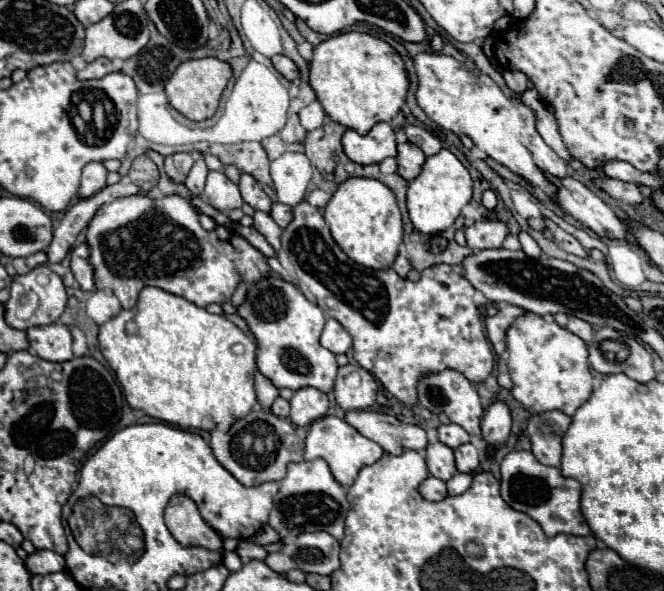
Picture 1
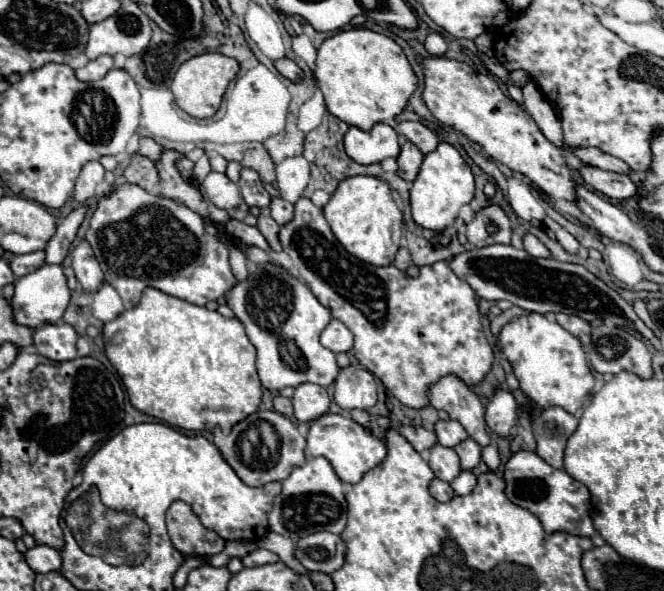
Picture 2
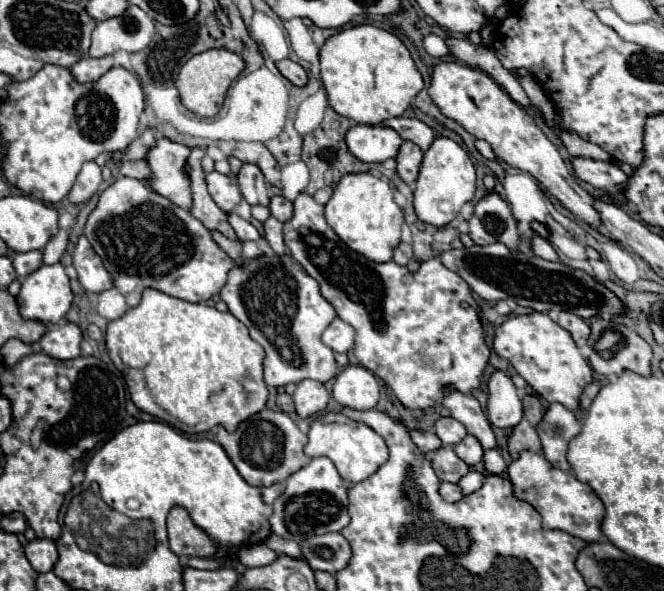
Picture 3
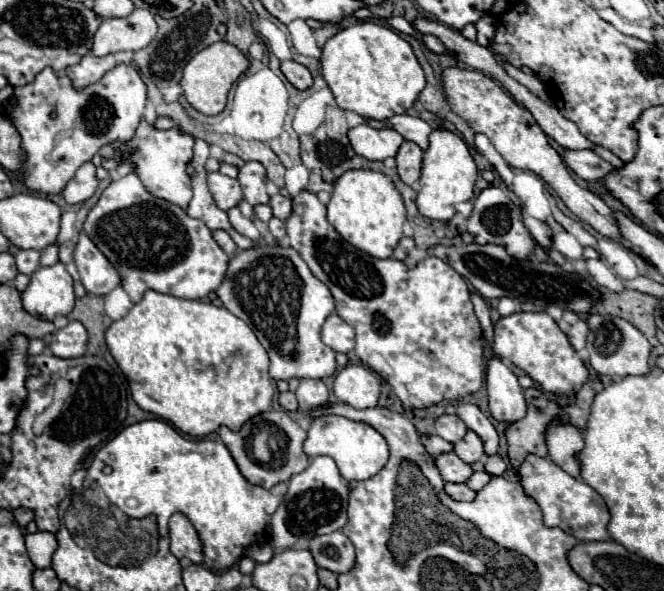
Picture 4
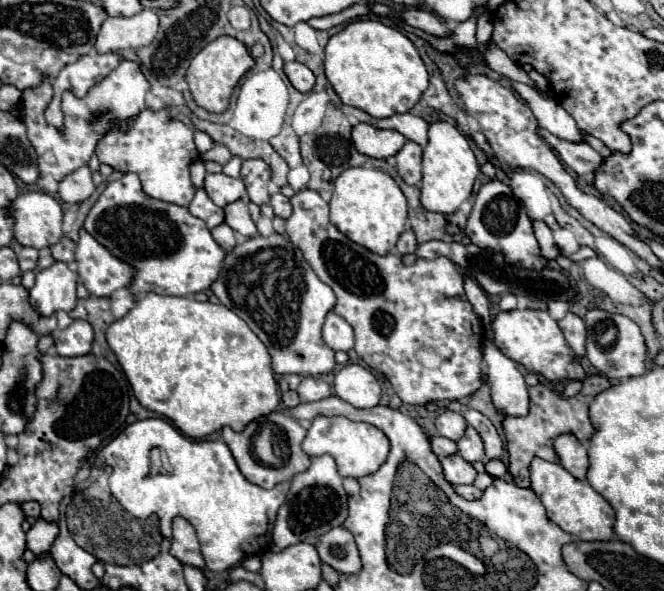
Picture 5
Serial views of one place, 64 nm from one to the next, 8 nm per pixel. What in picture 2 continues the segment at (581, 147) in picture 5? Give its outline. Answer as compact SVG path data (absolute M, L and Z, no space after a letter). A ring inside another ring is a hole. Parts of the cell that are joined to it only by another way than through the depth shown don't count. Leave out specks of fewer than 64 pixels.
M584 164L580 168L580 174L586 184L590 184L594 190L610 198L622 200L622 198L630 198L636 194L636 184L628 176L620 176L618 172L608 172L608 170Z

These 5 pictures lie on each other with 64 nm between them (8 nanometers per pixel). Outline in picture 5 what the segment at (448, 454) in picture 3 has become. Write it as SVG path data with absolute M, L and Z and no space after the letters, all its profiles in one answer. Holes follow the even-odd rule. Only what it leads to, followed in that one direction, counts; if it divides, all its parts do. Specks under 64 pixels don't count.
M454 454L448 458L442 458L442 468L444 476L450 484L474 484L476 480L476 470L472 464L468 464L462 456Z

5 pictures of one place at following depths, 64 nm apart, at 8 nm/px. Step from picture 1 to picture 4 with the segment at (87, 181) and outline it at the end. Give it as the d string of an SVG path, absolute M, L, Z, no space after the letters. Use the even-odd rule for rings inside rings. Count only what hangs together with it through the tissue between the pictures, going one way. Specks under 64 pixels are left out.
M86 162L80 166L76 176L62 190L62 196L68 204L82 204L96 192L98 180L96 180L94 172L96 172L96 168L92 162Z

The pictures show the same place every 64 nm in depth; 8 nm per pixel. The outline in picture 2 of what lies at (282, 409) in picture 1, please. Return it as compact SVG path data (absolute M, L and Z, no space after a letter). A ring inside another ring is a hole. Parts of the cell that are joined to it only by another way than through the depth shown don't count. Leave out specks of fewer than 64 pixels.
M278 394L274 398L274 410L280 412L280 414L284 414L284 416L288 416L288 418L292 418L292 400Z

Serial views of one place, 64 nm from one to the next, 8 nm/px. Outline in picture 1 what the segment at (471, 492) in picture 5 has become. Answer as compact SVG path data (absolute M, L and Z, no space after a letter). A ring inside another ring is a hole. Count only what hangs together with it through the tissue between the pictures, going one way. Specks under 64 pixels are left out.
M434 476L426 478L420 486L420 494L426 498L426 500L444 500L448 496L448 490L446 490L446 482L444 480L438 480Z

